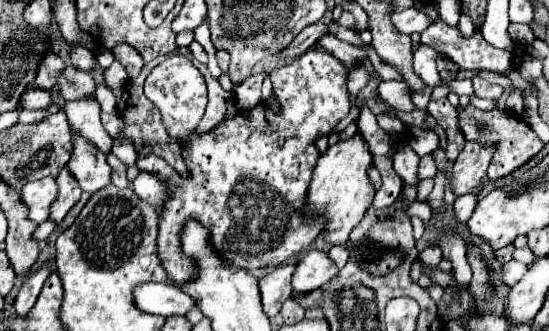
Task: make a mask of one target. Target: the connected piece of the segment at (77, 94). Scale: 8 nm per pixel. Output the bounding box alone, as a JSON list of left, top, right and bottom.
[59,69,95,101]

